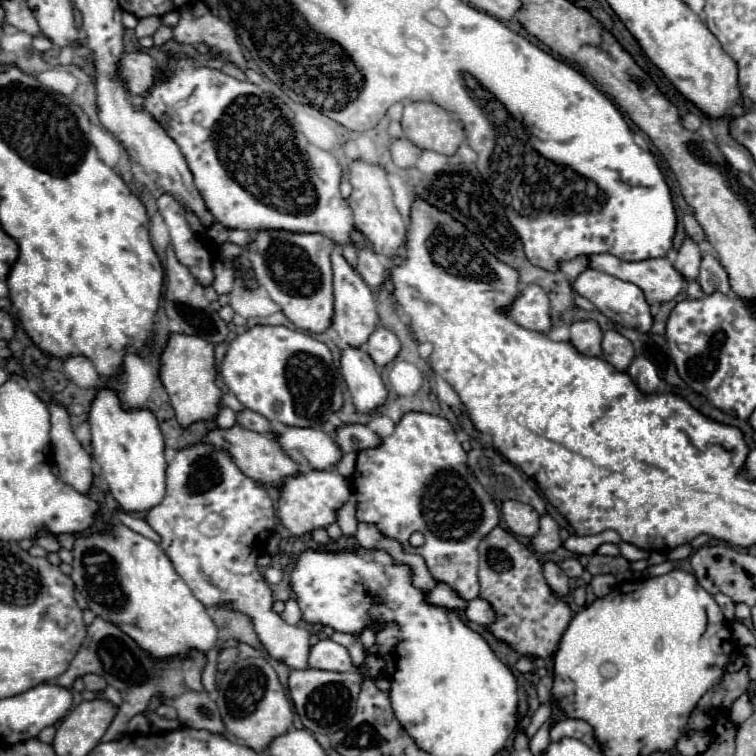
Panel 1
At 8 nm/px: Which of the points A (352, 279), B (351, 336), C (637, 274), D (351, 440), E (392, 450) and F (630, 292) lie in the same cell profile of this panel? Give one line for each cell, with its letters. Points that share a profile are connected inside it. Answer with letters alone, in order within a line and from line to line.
A B
C
D
E
F

